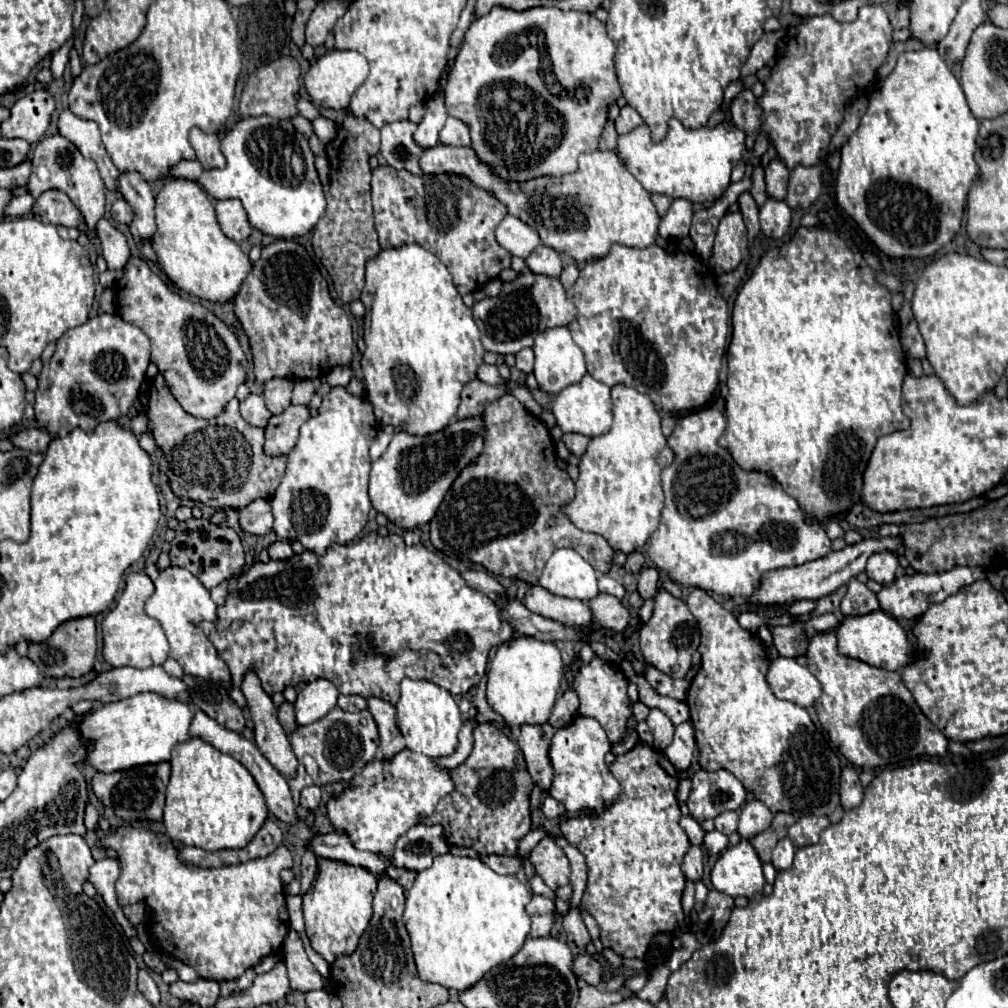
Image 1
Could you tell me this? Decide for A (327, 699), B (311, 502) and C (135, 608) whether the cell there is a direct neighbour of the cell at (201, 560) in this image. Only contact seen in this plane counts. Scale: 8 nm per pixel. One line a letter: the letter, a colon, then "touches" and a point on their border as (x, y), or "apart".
A: apart
B: apart
C: apart

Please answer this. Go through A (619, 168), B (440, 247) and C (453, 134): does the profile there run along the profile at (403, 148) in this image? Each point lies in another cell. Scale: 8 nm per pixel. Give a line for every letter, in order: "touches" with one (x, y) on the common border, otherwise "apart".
A: touches (419, 162)
B: touches (403, 170)
C: apart

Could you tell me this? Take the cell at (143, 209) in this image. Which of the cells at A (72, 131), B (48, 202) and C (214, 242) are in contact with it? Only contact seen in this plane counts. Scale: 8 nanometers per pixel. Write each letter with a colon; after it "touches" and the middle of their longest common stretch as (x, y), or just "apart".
A: touches (116, 182)
B: apart
C: touches (154, 215)

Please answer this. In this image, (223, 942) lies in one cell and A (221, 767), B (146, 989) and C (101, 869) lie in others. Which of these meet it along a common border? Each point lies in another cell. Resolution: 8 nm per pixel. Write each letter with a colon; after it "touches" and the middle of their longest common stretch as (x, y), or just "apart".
A: touches (169, 838)
B: apart
C: touches (116, 882)

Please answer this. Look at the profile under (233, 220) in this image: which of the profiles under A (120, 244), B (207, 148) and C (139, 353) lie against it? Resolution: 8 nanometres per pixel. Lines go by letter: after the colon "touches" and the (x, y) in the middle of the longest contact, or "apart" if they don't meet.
A: apart
B: apart
C: apart

